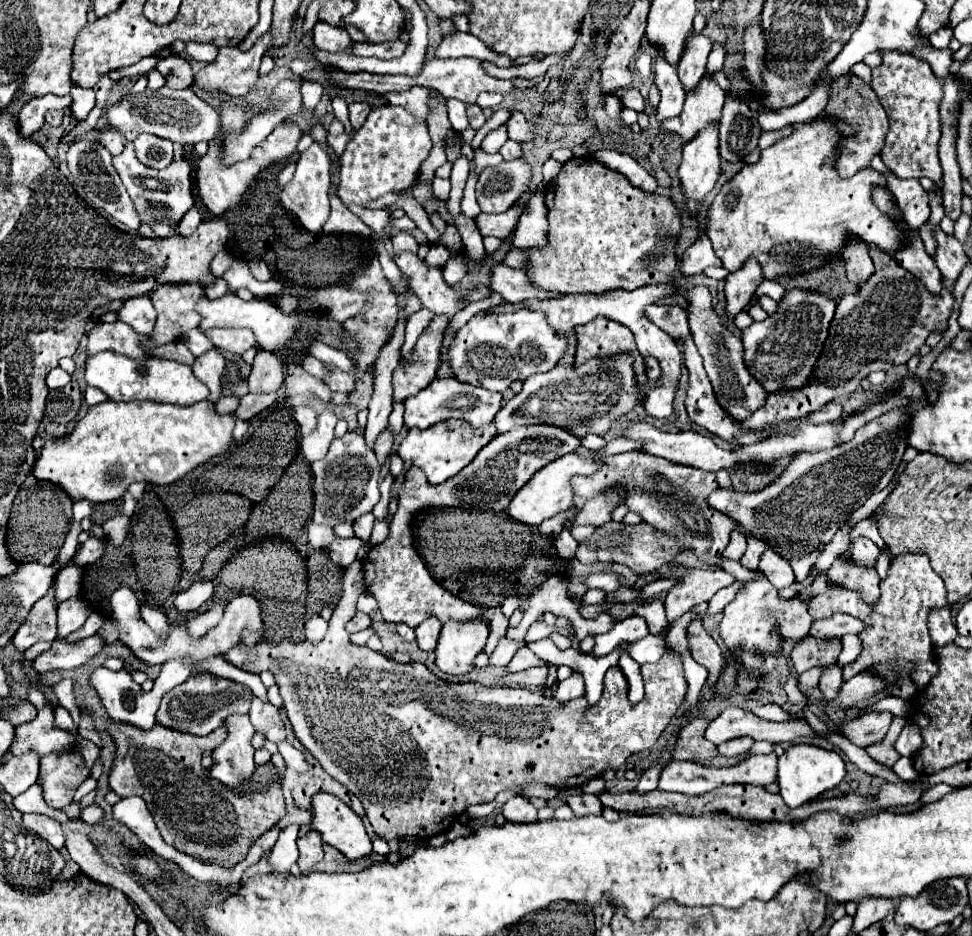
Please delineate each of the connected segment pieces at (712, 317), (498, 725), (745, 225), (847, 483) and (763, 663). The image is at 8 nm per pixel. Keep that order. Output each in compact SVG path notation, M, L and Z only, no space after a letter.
M685 285L685 297L687 297L687 319L691 327L693 341L703 357L705 371L713 383L713 391L721 403L721 407L735 419L745 419L753 415L765 401L765 389L761 389L759 381L753 381L753 375L749 369L745 369L743 359L743 345L741 339L737 339L731 329L725 325L725 315L719 315L717 309L711 303L711 291L705 285L689 287Z
M361 561L351 563L343 575L343 597L333 611L327 637L319 645L311 645L309 641L267 643L263 639L253 647L237 643L221 657L243 671L271 671L275 675L275 683L281 691L297 739L333 779L359 797L375 833L385 839L403 835L429 839L445 833L449 825L465 813L467 805L489 803L497 793L523 789L531 781L555 789L567 789L581 787L609 769L619 771L631 753L647 751L657 743L689 691L683 673L683 655L673 649L667 649L657 663L641 665L645 697L635 705L629 701L629 683L619 667L607 671L603 695L595 705L589 705L585 697L561 703L529 689L441 681L421 663L401 665L379 651L349 643L349 633L343 625L357 611L355 603L363 593L361 579Z
M817 119L813 123L797 123L793 135L777 141L769 149L761 151L761 159L755 165L745 165L731 181L727 181L709 207L707 217L707 235L713 243L717 257L723 261L723 267L737 271L749 257L755 257L763 267L765 279L777 279L781 275L797 275L823 265L823 261L843 251L843 245L849 235L861 237L865 243L875 243L889 255L901 245L901 231L893 219L879 211L871 199L871 185L887 185L885 177L871 167L861 169L851 179L839 179L833 171L833 161L837 155L841 133L835 131L831 119Z
M911 399L909 405L897 407L857 429L855 437L847 443L825 451L795 455L783 473L761 491L743 493L717 487L707 501L713 509L725 513L751 535L767 541L775 553L791 561L797 583L803 583L843 521L865 505L873 493L887 487L907 449L907 421L911 421L913 413L921 407L925 407L925 399Z
M755 571L755 579L747 581L739 593L735 595L735 599L723 609L723 621L719 627L719 635L723 639L723 643L727 645L729 651L737 651L745 671L749 677L759 677L763 673L771 673L777 667L777 645L769 641L769 631L776 625L779 626L781 635L785 635L787 639L795 642L809 635L811 629L812 617L808 612L808 605L814 597L822 593L829 587L829 579L827 573L821 571L812 583L812 596L805 599L803 594L799 597L791 598L789 601L783 601L777 595L777 589L769 583L769 579L761 573Z

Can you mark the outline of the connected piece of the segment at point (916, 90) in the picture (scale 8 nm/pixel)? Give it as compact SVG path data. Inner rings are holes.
M889 51L881 53L881 57L883 63L873 69L871 79L873 91L879 95L889 119L889 133L885 137L885 147L881 149L881 159L901 179L929 177L941 187L941 165L937 157L937 143L941 137L941 81L933 75L929 63L915 55Z

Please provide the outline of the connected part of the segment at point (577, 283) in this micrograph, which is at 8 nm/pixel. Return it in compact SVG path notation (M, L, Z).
M573 157L571 161L567 161L561 169L561 173L547 183L545 189L545 205L549 207L549 237L547 237L547 245L545 249L525 249L527 255L527 267L525 273L531 279L531 283L543 291L553 291L553 293L605 293L609 289L637 289L643 285L653 285L653 283L671 283L675 287L679 287L679 283L675 279L685 279L681 277L681 267L679 267L679 257L675 253L677 249L677 233L683 231L683 223L681 223L681 213L683 209L679 209L679 205L671 199L671 197L663 197L659 193L647 193L641 191L639 187L631 185L631 181L617 173L607 169L605 165L601 165L599 161L591 159L591 157Z

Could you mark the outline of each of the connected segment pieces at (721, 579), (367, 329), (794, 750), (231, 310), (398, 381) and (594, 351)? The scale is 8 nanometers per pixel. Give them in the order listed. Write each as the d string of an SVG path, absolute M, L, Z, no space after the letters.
M685 567L685 573L677 579L677 583L665 595L667 627L661 637L667 637L671 623L675 623L691 607L695 607L699 603L707 603L719 589L723 589L731 583L735 583L735 579L723 569Z
M377 257L371 261L369 277L355 277L349 287L361 289L361 291L373 291L373 297L371 297L371 301L367 303L367 307L365 307L359 315L355 315L353 319L349 319L349 321L343 323L345 333L347 333L347 337L351 339L351 343L349 343L349 349L351 349L349 357L351 357L355 363L359 363L361 369L365 369L365 367L373 365L379 349L383 347L385 341L389 341L389 337L391 337L391 333L393 333L393 327L395 327L395 323L397 323L397 295L387 287L387 279L385 279L385 275L383 275L383 271L381 271L381 265L379 265Z
M791 745L785 749L785 753L779 757L779 771L777 771L777 783L781 787L783 801L795 809L799 805L805 805L813 801L823 791L829 791L837 787L847 777L845 761L835 751L827 751L815 745Z
M229 293L217 301L199 301L197 311L201 313L201 323L199 329L211 329L211 327L247 327L255 333L257 345L265 351L275 351L287 343L291 343L297 335L297 327L301 323L301 313L293 311L293 313L285 313L273 299L251 299L251 301L243 301L241 297Z
M435 315L429 329L421 333L415 345L415 353L407 365L399 365L393 373L393 399L401 401L409 395L417 395L435 379L439 367L439 351L443 331L449 323L447 315Z
M595 319L589 325L577 325L577 351L573 365L583 365L593 357L615 357L615 355L631 355L633 357L633 371L637 387L643 387L649 383L645 373L645 357L635 347L633 333L621 325L613 323L609 319Z

